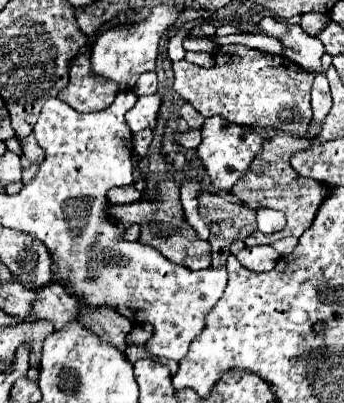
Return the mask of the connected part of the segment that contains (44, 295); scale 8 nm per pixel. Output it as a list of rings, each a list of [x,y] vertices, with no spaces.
[[[51,281],[47,283],[47,287],[39,287],[35,291],[33,309],[27,321],[47,319],[55,325],[55,329],[61,329],[71,319],[77,319],[77,313],[79,313],[79,301],[67,295],[63,285],[59,285],[57,281]]]

